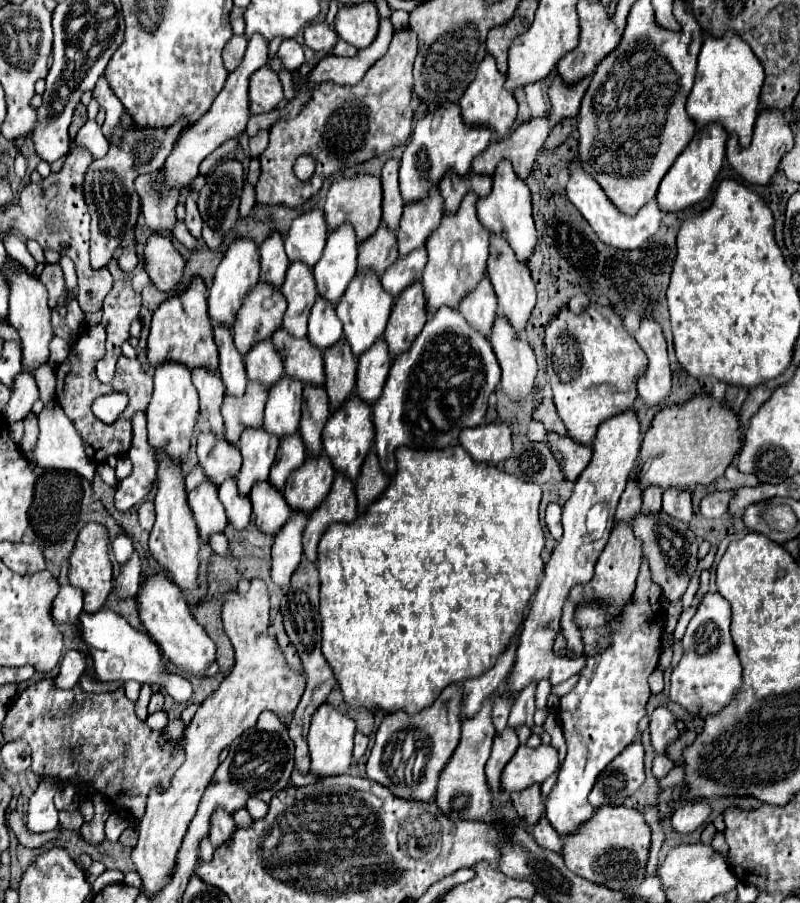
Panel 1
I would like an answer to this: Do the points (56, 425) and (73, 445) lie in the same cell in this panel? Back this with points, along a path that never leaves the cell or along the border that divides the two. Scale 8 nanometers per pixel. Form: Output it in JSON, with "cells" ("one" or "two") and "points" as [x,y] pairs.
{"cells":"one","points":[[65,435]]}

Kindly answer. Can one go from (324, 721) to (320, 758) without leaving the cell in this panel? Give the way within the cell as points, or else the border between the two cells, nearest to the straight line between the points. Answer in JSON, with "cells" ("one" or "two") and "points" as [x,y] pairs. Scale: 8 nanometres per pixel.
{"cells":"one","points":[[316,739]]}

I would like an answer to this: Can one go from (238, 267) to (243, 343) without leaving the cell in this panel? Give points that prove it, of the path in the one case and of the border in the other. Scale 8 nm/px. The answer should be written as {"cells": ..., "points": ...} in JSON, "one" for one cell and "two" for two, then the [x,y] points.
{"cells":"two","points":[[231,328],[232,323],[235,323],[235,316],[241,307],[245,294],[253,286],[256,286],[260,279]]}

